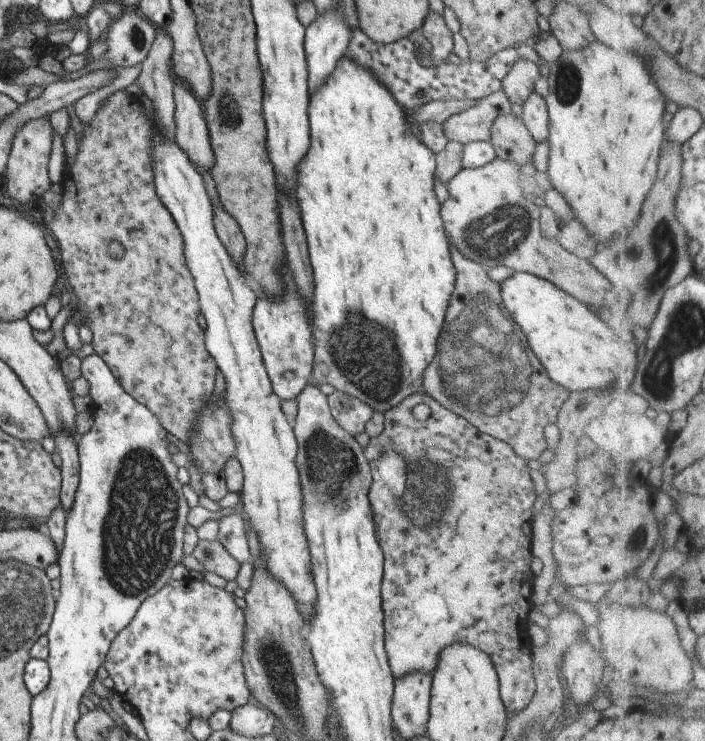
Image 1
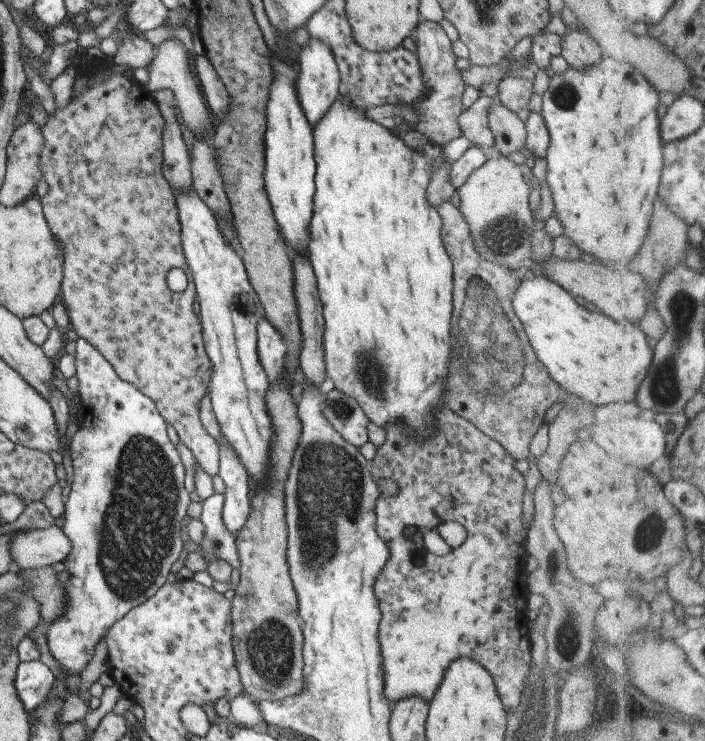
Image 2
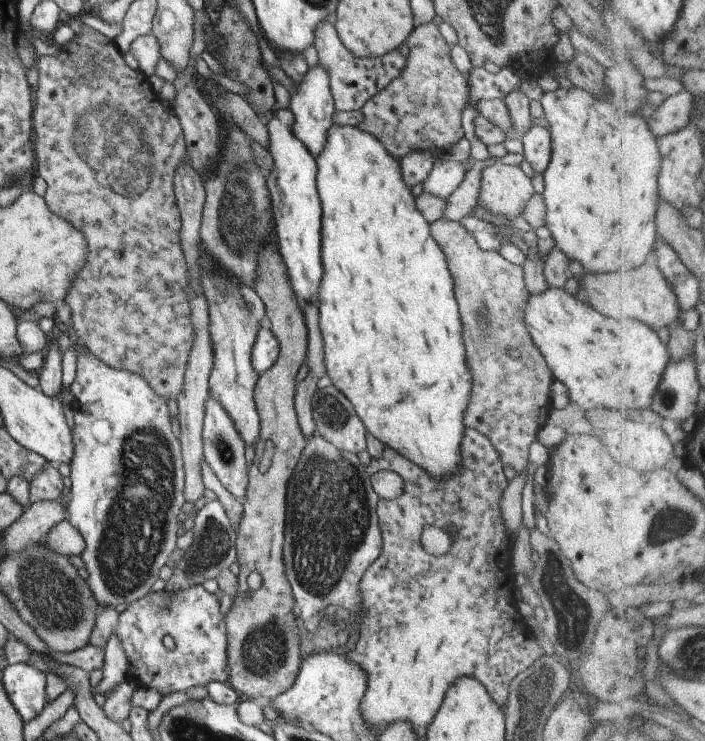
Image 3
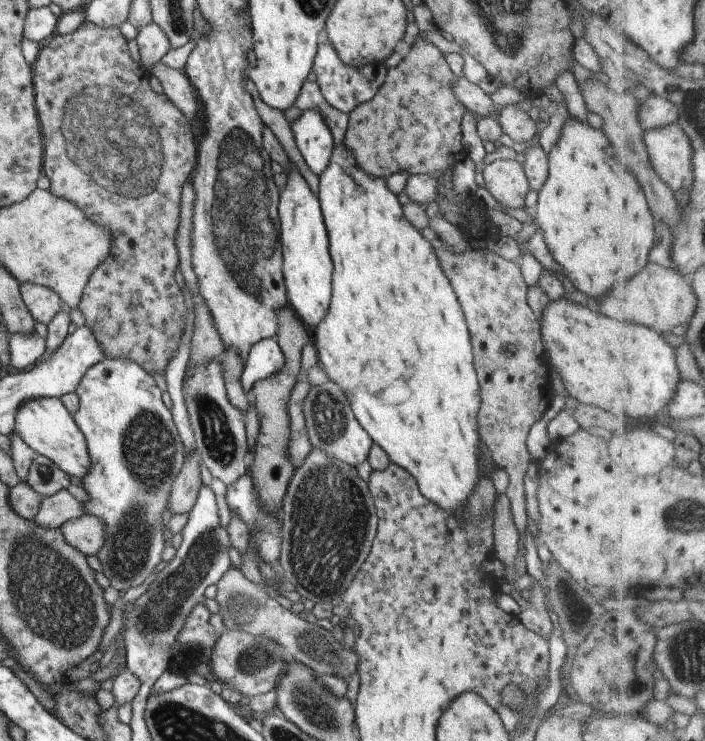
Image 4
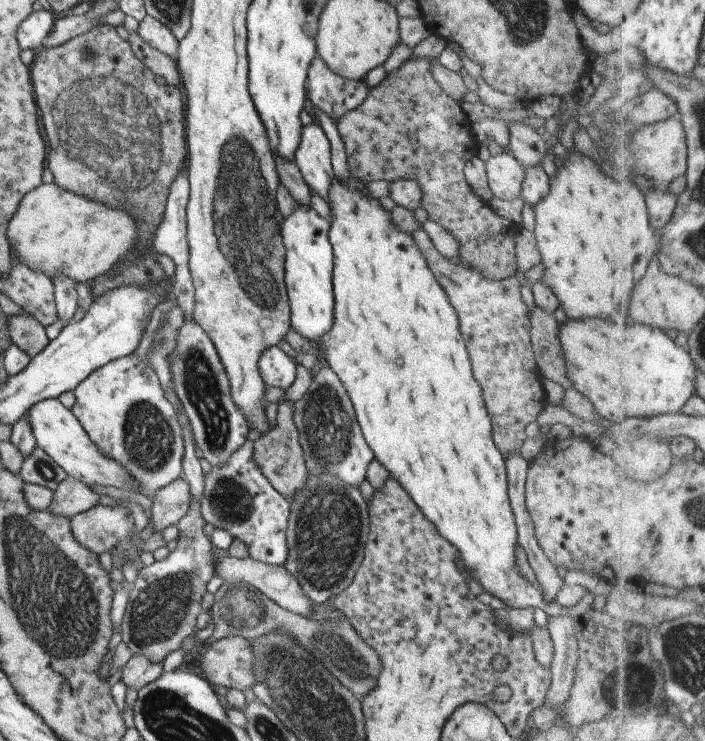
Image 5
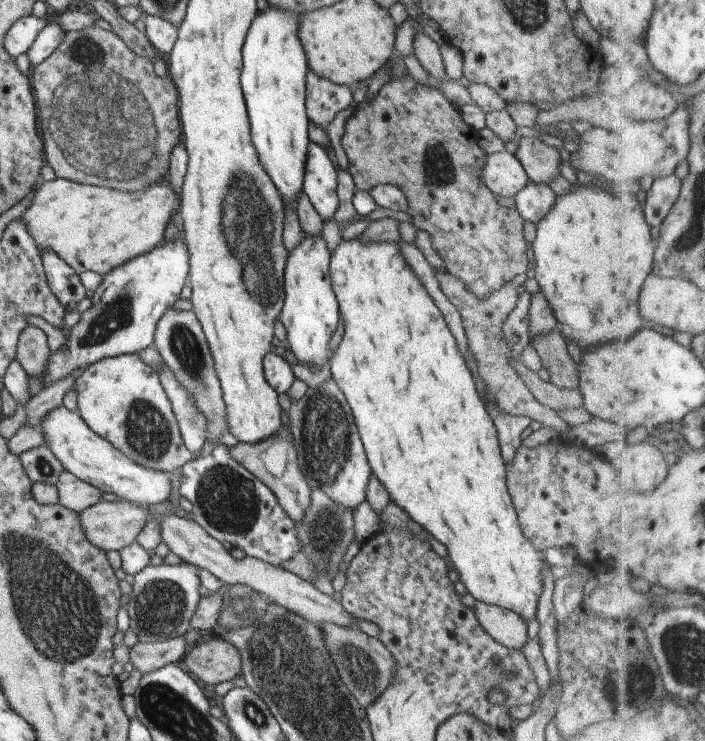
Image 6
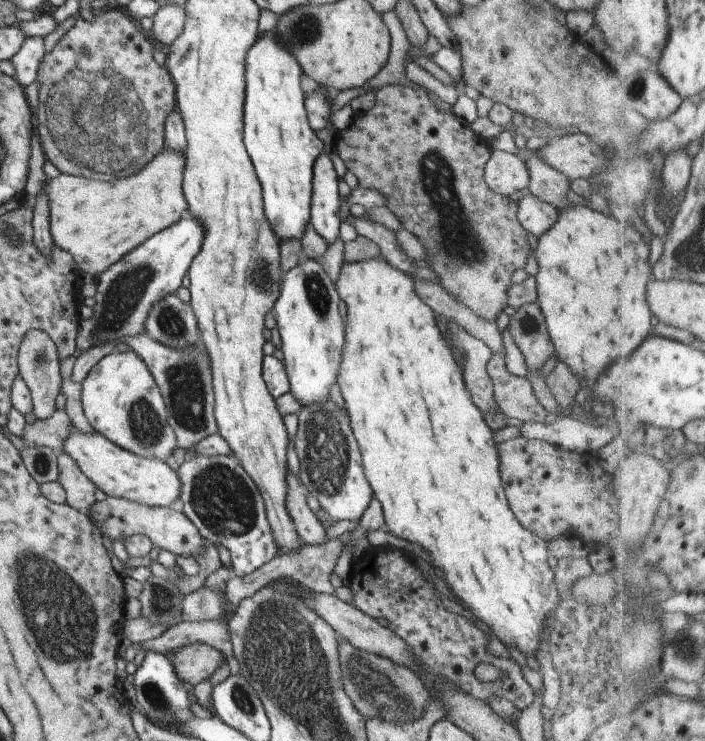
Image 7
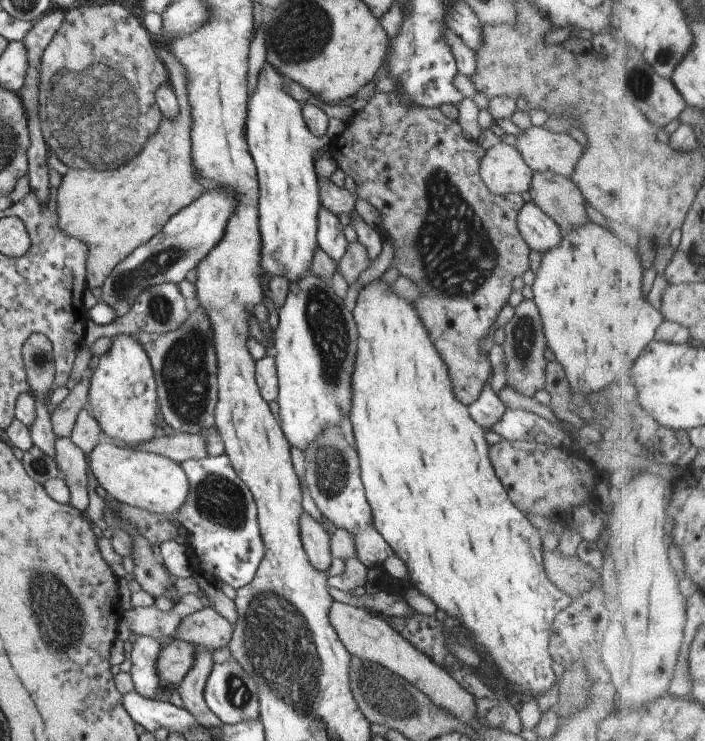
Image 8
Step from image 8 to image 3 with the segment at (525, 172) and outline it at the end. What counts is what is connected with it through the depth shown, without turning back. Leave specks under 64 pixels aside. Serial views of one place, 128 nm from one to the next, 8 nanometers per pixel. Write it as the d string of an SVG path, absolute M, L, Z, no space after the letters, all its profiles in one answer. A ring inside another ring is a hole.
M496 159L495 162L481 168L476 202L487 213L499 215L506 220L513 220L519 214L524 215L522 210L533 193L532 179L519 168L516 160Z

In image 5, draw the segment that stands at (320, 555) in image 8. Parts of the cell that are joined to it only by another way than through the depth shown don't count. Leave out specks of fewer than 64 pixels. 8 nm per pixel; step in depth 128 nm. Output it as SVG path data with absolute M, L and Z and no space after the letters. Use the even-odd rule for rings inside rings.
M289 400L279 401L275 424L253 441L253 452L251 452L251 458L253 458L255 466L259 468L259 472L288 501L305 484L305 478L307 478L307 468L305 468L305 460L303 460L303 452L299 444L299 432L295 428L293 415L293 402Z

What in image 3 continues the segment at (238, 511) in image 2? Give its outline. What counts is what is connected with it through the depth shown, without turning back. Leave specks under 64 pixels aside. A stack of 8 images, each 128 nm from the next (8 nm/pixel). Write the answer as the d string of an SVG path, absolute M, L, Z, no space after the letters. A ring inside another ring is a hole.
M211 396L205 400L205 414L203 415L202 431L201 431L201 450L203 460L209 464L209 468L213 470L213 474L217 476L217 480L221 486L238 501L242 501L246 496L245 489L247 484L248 467L245 464L245 444L239 438L239 434L233 428L231 418L225 414L225 410L221 410L217 402L213 402Z

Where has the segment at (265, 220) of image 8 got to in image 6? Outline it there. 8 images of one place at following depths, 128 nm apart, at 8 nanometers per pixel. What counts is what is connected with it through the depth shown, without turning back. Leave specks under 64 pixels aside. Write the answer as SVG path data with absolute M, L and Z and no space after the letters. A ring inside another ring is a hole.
M267 6L251 20L241 49L240 87L249 120L251 144L259 164L275 186L282 204L292 206L302 192L303 168L307 156L307 114L305 75L308 64L297 38L299 14Z

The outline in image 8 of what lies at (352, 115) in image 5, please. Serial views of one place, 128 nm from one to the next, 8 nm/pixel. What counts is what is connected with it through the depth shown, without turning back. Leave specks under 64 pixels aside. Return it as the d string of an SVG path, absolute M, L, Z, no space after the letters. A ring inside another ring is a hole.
M397 90L390 92L374 92L373 95L366 99L366 104L355 113L349 124L337 135L330 136L327 150L331 158L335 161L338 168L343 171L345 176L353 179L355 182L354 193L359 198L369 202L375 210L379 213L379 218L381 218L381 224L383 225L382 234L388 237L393 244L393 254L394 260L392 264L397 268L397 272L405 278L409 278L417 288L419 288L419 298L412 302L413 307L417 310L419 314L419 320L421 320L437 354L441 356L441 360L446 363L447 371L449 372L449 378L451 378L451 383L453 384L453 392L455 392L455 398L461 402L461 404L471 404L480 393L485 380L489 378L489 360L487 358L488 354L483 354L481 348L479 348L479 342L481 338L487 334L489 326L495 322L497 314L500 312L501 308L507 304L507 298L511 294L511 280L521 276L529 266L529 247L523 238L519 234L516 227L516 216L517 212L524 202L521 196L515 193L509 193L506 195L493 195L479 176L479 162L483 158L485 151L476 141L468 140L463 136L461 132L461 127L459 123L454 120L449 120L446 118L438 108L421 108L421 106L403 106L401 102L401 96L397 94Z

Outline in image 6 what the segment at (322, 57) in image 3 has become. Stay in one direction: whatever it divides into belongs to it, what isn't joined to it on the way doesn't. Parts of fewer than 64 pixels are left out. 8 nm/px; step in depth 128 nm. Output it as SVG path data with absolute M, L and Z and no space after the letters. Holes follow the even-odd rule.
M309 69L305 75L305 106L308 120L323 130L333 120L335 114L353 103L349 86L333 84L319 78Z

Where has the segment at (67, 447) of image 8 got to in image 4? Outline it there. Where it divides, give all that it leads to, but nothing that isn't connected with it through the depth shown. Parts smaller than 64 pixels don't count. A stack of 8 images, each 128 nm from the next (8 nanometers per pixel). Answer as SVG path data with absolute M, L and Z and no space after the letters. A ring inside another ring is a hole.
M62 489L52 496L42 498L41 505L31 521L47 529L57 529L67 520L82 515L84 515L82 504L66 489Z

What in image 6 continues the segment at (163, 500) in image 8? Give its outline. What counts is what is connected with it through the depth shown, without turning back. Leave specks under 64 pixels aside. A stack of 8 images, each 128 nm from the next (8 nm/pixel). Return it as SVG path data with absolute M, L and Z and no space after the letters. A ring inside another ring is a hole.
M62 402L57 408L45 412L38 427L41 428L41 434L43 434L43 445L51 450L57 462L62 464L63 470L98 488L101 493L110 492L117 498L144 506L167 500L171 492L168 475L147 470L129 460L125 454L113 448L107 440L93 434L85 426L85 422L81 420L78 413L70 411Z

